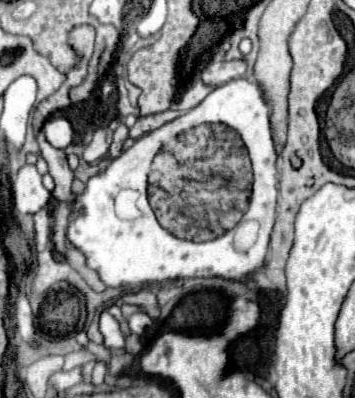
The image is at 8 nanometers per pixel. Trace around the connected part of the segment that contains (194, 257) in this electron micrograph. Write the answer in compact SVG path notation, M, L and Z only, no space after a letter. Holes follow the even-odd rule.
M240 77L216 87L194 109L182 113L160 129L138 137L130 149L126 149L118 159L112 159L104 173L98 173L86 183L84 193L76 197L76 205L70 213L66 229L68 241L86 255L88 265L98 271L100 279L108 287L138 289L146 283L150 285L172 279L212 275L246 281L264 263L276 217L278 151L272 139L270 113L272 107L266 101L264 91L260 91L258 83ZM200 123L224 123L240 133L252 159L254 181L252 199L248 211L244 213L244 219L234 229L212 241L194 243L174 237L156 221L154 211L148 205L146 189L154 155L164 147L164 143Z

